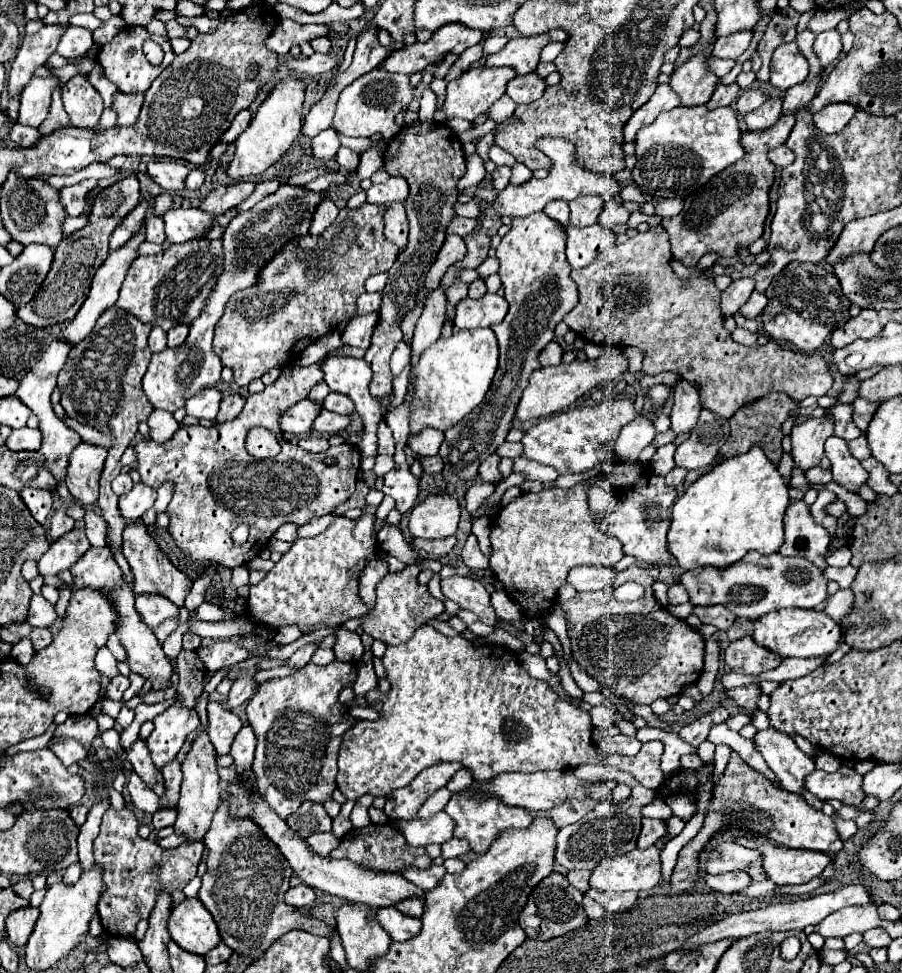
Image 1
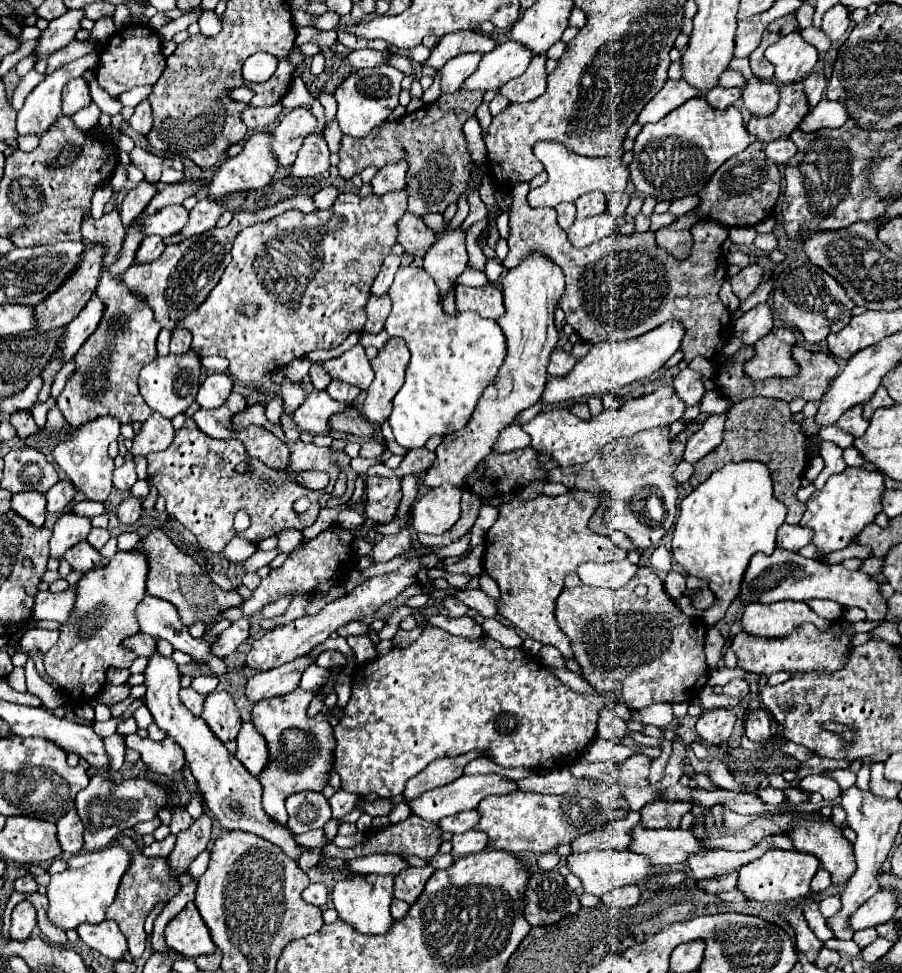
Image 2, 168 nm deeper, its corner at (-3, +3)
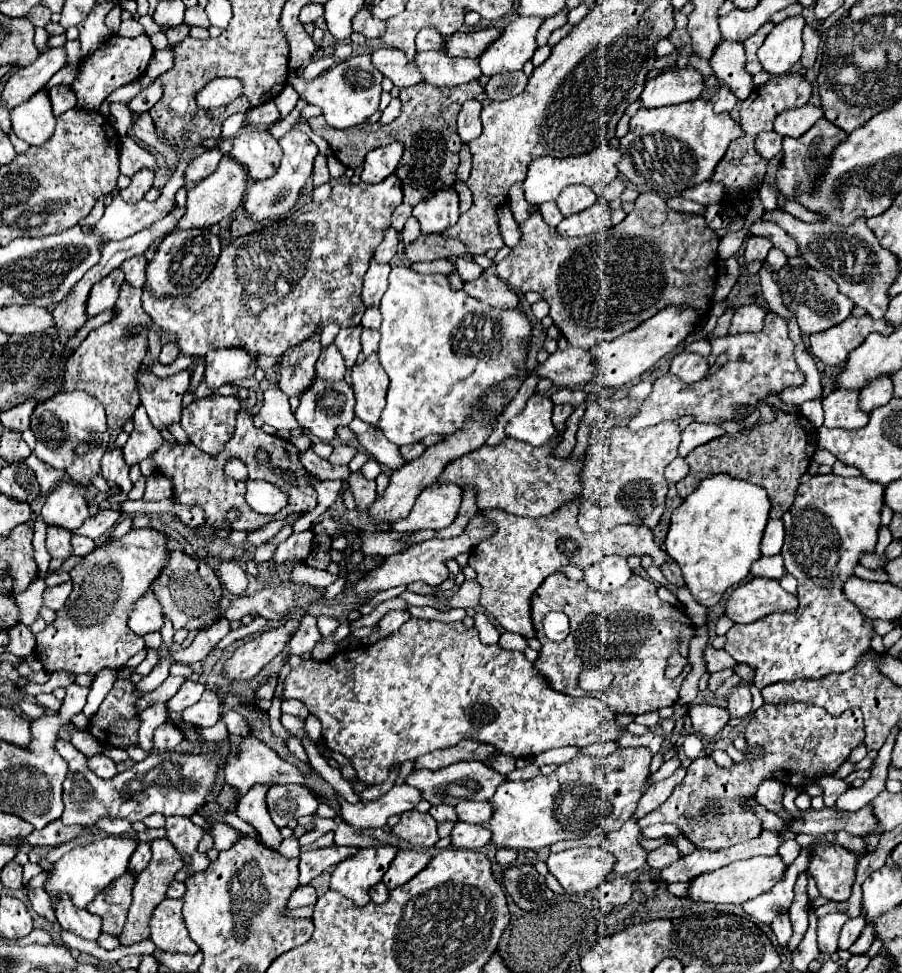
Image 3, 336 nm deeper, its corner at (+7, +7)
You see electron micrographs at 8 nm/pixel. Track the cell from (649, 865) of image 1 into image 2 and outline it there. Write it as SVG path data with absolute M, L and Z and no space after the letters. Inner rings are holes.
M586 851L586 853L572 853L568 855L568 869L582 881L582 889L590 895L602 897L606 891L612 891L616 887L632 885L638 881L644 881L650 877L650 861L644 855L632 853L632 851Z

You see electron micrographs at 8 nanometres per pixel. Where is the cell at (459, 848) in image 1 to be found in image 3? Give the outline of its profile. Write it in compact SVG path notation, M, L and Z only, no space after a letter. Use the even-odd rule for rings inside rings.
M456 821L450 837L452 837L452 847L456 849L482 849L490 841L492 833L484 829L482 825L470 825L470 823Z

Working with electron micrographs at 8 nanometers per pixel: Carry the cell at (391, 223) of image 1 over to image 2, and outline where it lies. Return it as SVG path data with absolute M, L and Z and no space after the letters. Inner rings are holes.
M406 213L398 225L398 243L408 253L424 257L426 251L436 243L436 231L426 227L420 217Z

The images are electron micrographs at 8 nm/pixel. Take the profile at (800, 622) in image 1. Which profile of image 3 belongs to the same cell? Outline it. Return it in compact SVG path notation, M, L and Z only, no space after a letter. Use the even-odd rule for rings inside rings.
M754 577L732 591L732 595L728 597L728 603L726 603L726 617L730 617L734 623L754 623L756 619L762 619L766 615L792 613L796 609L798 609L798 597L786 593L776 579Z

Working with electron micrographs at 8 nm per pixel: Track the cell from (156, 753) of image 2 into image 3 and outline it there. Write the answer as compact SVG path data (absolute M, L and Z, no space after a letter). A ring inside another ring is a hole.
M162 723L154 733L156 751L172 751L180 741L182 741L180 731L176 731L176 727L168 727L168 723Z

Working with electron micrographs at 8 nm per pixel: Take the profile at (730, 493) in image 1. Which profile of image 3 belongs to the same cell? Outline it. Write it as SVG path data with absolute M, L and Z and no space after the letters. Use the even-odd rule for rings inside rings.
M718 473L706 477L698 487L674 509L670 519L670 529L664 541L666 553L680 565L686 587L692 591L694 599L706 607L714 607L728 587L738 585L748 573L756 559L760 559L760 541L764 527L770 519L770 501L762 487L756 487L744 479L736 479L728 473Z

